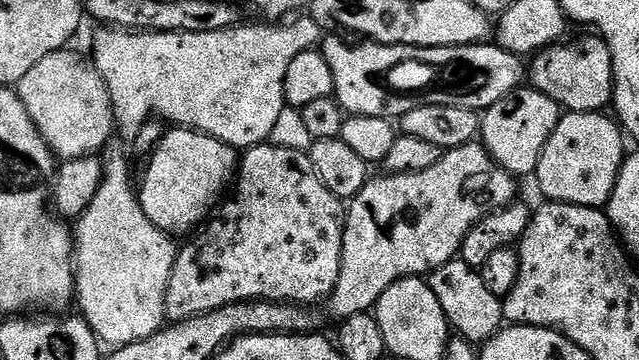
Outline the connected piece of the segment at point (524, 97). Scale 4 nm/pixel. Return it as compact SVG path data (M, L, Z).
M521 85L515 91L506 93L502 101L494 101L494 105L482 112L478 139L488 150L488 156L509 175L532 177L536 174L542 149L546 149L546 141L550 141L561 114L562 108L546 97L546 93L535 91L530 85Z

